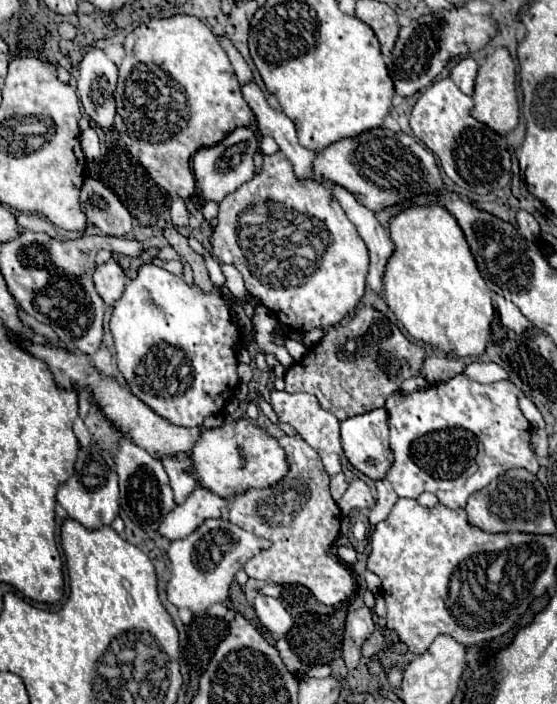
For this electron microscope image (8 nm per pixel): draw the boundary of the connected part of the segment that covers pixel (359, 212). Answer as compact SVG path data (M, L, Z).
M327 184L335 198L339 200L339 204L343 206L343 210L347 212L347 218L357 226L357 232L359 236L365 240L367 248L369 248L369 258L371 258L371 264L369 264L369 276L367 276L367 286L373 290L373 292L381 292L383 288L383 272L385 272L385 264L389 260L389 256L393 254L393 242L387 234L387 230L377 222L375 214L371 210L367 210L365 206L361 206L355 196L341 188L341 186L335 186L335 184Z

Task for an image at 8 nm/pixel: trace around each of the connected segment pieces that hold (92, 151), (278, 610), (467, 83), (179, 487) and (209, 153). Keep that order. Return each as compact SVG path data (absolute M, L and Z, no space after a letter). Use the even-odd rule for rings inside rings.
M89 128L89 130L85 130L81 134L81 150L83 150L87 160L96 160L100 157L99 136L97 136L97 132L93 128Z
M257 594L255 612L257 612L259 622L273 636L285 636L291 630L291 626L293 626L293 620L291 620L289 612L283 608L283 604L277 598L269 598L269 596Z
M463 58L459 60L453 68L451 68L451 80L459 86L461 92L465 94L473 94L473 84L475 84L475 76L477 76L477 62L473 58Z
M175 452L161 458L165 472L169 474L169 484L175 492L175 502L181 504L195 488L191 456L187 452Z
M237 128L235 132L225 136L219 144L211 148L201 148L193 156L193 174L195 174L201 196L211 202L221 202L227 194L235 192L241 184L251 180L251 176L255 174L253 154L257 148L259 148L257 138L249 128Z

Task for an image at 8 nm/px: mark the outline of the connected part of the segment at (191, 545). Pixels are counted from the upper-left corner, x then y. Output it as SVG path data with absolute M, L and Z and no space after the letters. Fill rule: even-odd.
M207 520L183 540L171 542L167 556L171 564L171 578L167 582L167 598L177 608L187 608L193 614L209 610L215 602L225 602L235 572L269 542L245 532L229 520Z

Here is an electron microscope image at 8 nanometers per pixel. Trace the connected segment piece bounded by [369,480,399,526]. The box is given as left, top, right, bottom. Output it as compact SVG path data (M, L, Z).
M377 480L375 486L377 486L377 502L371 508L371 512L369 512L371 526L375 526L381 520L385 520L387 514L391 512L391 508L395 506L397 498L399 498L399 496L395 496L395 490L391 488L391 484L387 480Z

